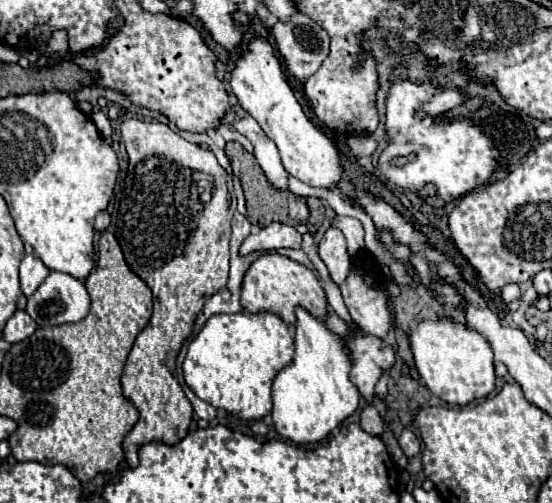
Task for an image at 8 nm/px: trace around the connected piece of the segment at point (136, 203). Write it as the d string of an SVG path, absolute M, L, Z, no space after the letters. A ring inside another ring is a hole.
M125 119L122 122L122 139L126 143L126 151L128 151L128 157L130 157L130 163L128 163L128 175L126 175L126 185L124 185L124 193L122 193L122 199L120 199L120 207L118 207L118 215L116 215L116 223L114 223L114 235L124 251L124 257L126 257L126 263L128 267L140 275L148 287L152 289L152 295L154 295L154 313L148 321L148 325L138 333L136 341L134 341L134 347L128 355L128 361L126 361L126 367L124 367L124 375L122 375L122 389L124 389L124 395L128 395L128 399L134 401L134 405L138 407L140 411L140 419L138 423L132 427L132 431L126 435L124 439L124 455L126 455L126 461L130 467L136 467L138 465L138 449L140 445L144 443L150 443L150 441L164 441L168 445L174 445L178 443L180 439L184 439L184 435L188 433L188 427L190 427L190 421L192 421L192 403L188 401L188 397L184 395L182 387L180 387L180 381L178 381L178 375L174 373L176 371L176 357L182 349L182 343L184 339L192 333L192 327L194 327L194 319L196 315L200 313L200 309L204 307L206 299L212 297L216 291L220 291L220 287L226 285L228 281L228 241L230 241L230 221L232 221L232 215L236 210L235 207L230 209L230 199L233 196L233 179L228 177L228 173L220 167L220 163L216 161L214 153L208 151L208 149L202 149L200 145L194 145L186 139L182 139L176 131L172 131L166 123L160 123L160 121L140 121L140 119ZM182 163L198 163L198 169L190 169L190 167L184 167Z

